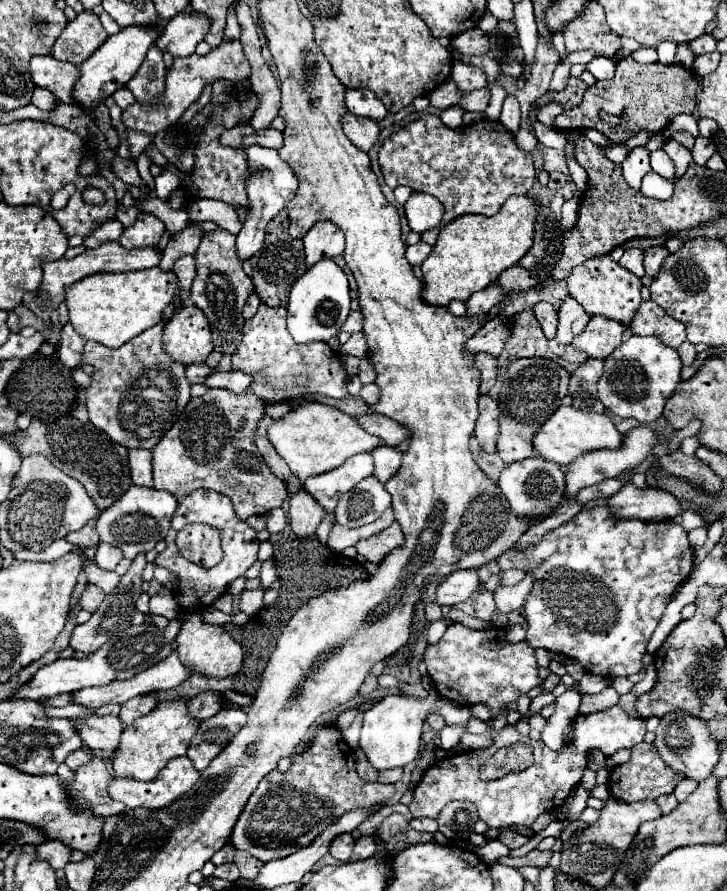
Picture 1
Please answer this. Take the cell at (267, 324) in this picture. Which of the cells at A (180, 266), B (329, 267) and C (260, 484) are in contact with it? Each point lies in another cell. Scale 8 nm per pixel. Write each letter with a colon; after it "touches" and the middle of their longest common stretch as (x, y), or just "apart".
A: apart
B: touches (291, 335)
C: touches (256, 396)

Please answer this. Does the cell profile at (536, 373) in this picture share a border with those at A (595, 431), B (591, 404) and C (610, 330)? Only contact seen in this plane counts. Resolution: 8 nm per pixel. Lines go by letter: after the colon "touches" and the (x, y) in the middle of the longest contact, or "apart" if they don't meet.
A: touches (539, 430)
B: touches (568, 384)
C: apart

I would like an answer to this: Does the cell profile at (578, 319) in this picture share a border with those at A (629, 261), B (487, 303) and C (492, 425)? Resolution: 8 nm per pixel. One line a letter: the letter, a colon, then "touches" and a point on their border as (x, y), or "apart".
A: apart
B: apart
C: apart

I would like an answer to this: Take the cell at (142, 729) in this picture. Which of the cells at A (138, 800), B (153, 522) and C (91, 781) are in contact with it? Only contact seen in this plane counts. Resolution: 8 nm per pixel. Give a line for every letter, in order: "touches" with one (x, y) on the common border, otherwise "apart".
A: touches (155, 775)
B: apart
C: touches (110, 769)

